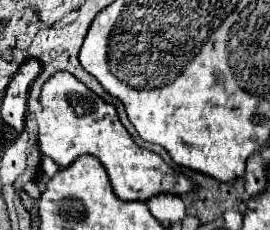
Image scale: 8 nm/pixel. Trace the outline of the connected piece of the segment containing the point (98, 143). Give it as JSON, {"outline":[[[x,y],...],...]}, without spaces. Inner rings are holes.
{"outline":[[[70,72],[52,74],[38,98],[42,112],[34,114],[38,122],[38,146],[44,156],[50,156],[60,168],[66,168],[82,154],[96,156],[106,168],[112,188],[120,200],[148,200],[156,194],[186,194],[194,190],[192,180],[174,172],[156,152],[140,148],[126,128],[120,124],[116,108],[104,102],[98,94],[86,88]]]}

